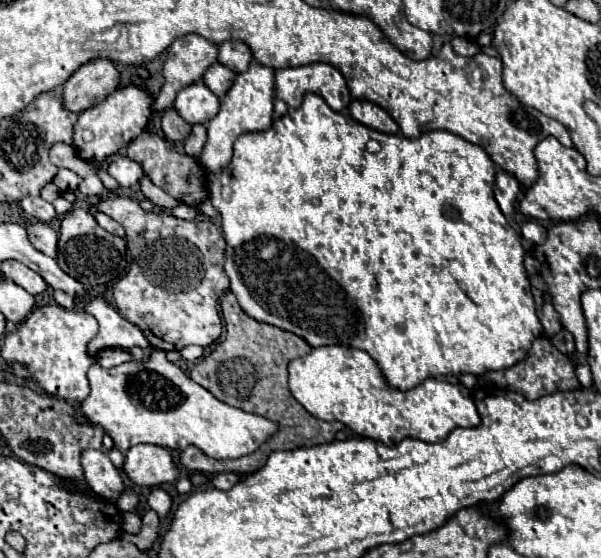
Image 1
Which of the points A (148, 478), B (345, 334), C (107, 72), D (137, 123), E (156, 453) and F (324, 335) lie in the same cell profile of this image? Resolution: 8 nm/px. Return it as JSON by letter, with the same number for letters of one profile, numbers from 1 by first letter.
{"A":1,"B":2,"C":3,"D":4,"E":1,"F":2}

